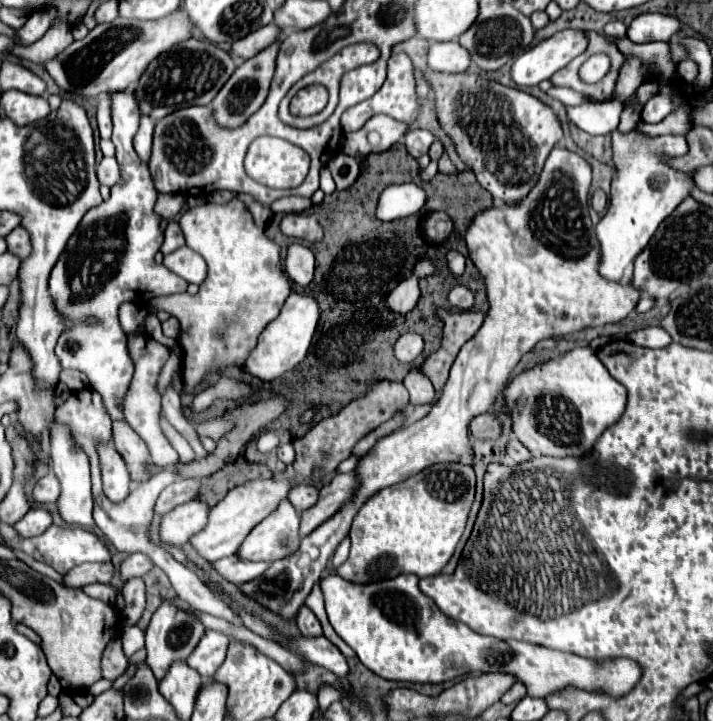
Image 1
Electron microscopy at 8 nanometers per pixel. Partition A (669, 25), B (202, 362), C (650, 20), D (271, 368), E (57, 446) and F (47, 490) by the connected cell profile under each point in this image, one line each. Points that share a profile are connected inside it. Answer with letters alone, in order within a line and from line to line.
A C
B
D
E
F

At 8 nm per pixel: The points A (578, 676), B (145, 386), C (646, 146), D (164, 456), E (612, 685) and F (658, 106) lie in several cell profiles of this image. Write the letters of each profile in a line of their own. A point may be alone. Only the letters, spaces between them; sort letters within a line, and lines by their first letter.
A E
B D
C
F

